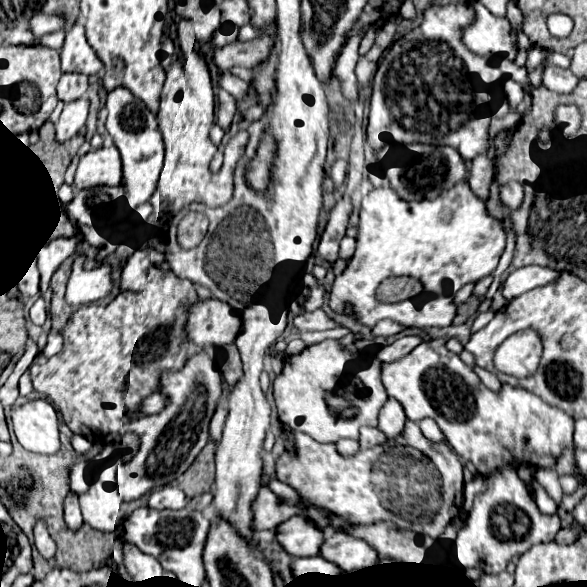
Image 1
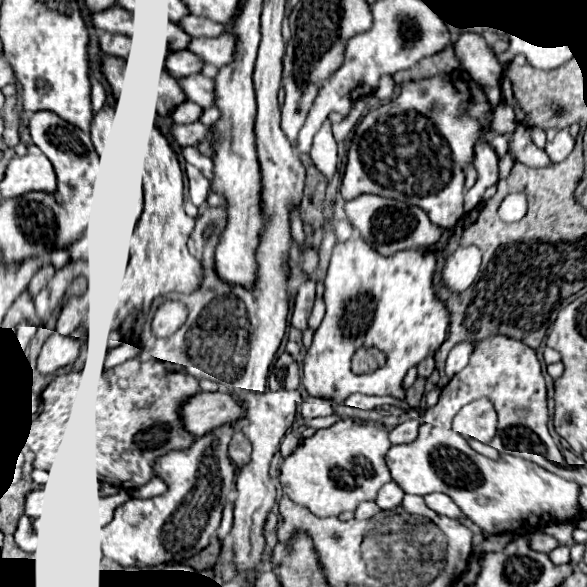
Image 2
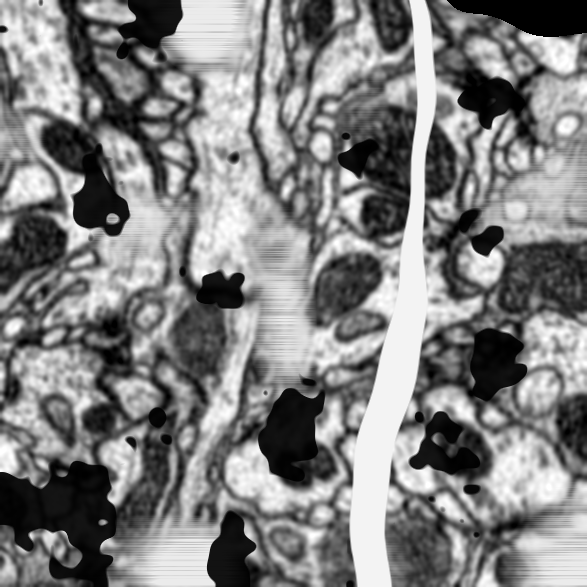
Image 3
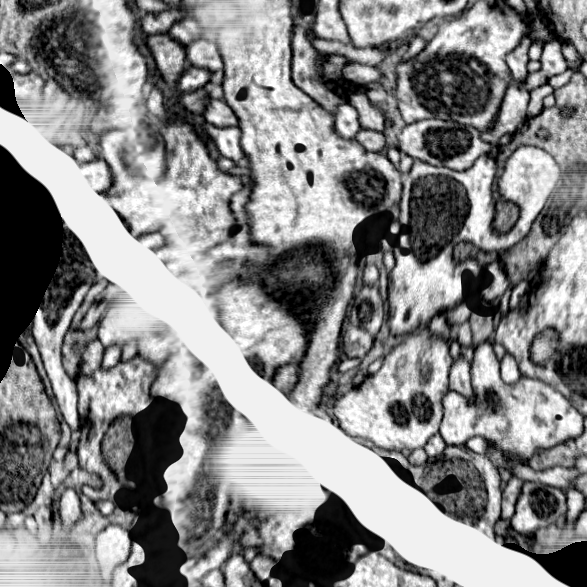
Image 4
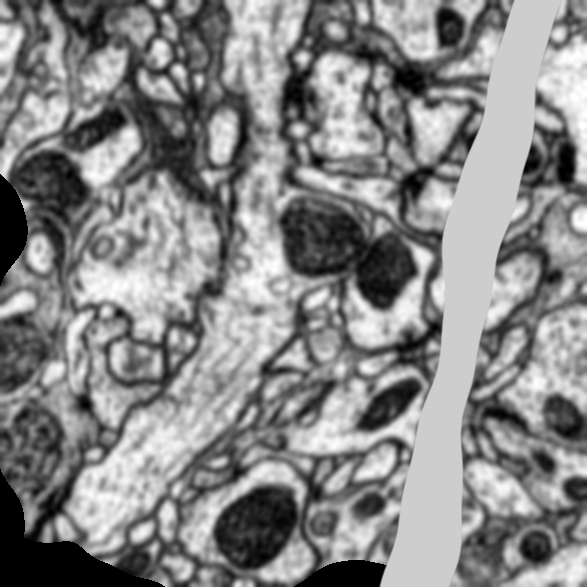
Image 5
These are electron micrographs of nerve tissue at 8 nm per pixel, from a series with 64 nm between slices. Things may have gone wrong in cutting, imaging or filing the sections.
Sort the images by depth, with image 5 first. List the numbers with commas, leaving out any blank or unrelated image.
5, 4, 3, 2, 1

